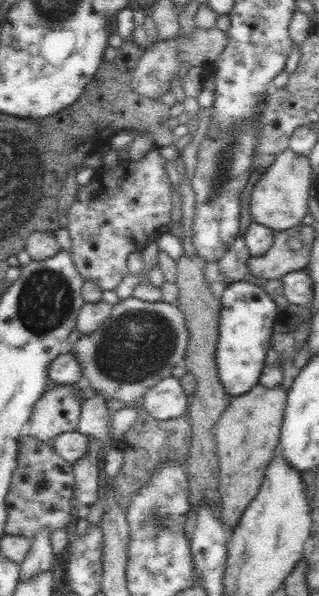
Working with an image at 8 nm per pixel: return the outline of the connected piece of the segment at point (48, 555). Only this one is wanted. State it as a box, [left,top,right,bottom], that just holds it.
[19,527,54,580]

